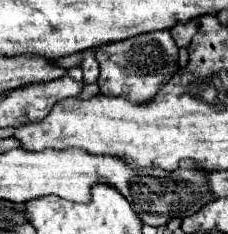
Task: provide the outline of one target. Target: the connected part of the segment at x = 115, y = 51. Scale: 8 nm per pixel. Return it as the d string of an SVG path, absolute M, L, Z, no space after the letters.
M166 29L100 45L96 47L96 59L100 63L100 93L120 95L136 103L150 101L156 91L172 79L174 71L178 71L178 47Z

